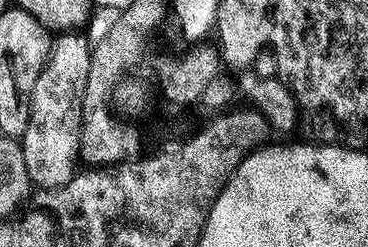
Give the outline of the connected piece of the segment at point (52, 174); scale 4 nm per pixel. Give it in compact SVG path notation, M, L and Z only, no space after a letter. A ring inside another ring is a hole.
M81 34L58 35L53 41L53 49L49 51L49 61L45 63L35 82L35 90L29 99L27 130L25 135L20 137L20 142L23 158L27 162L27 174L36 187L38 184L41 188L49 188L45 190L64 188L66 182L75 175L81 149L81 103L87 86L90 55L90 41L85 41Z

